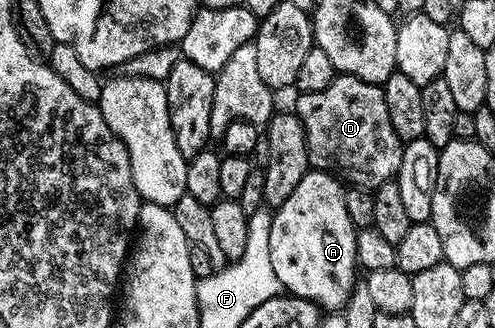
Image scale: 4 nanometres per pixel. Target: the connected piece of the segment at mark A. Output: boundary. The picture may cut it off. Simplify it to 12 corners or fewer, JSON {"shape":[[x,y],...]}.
{"shape":[[311,169],[270,216],[289,294],[341,312],[357,236],[343,184]]}

